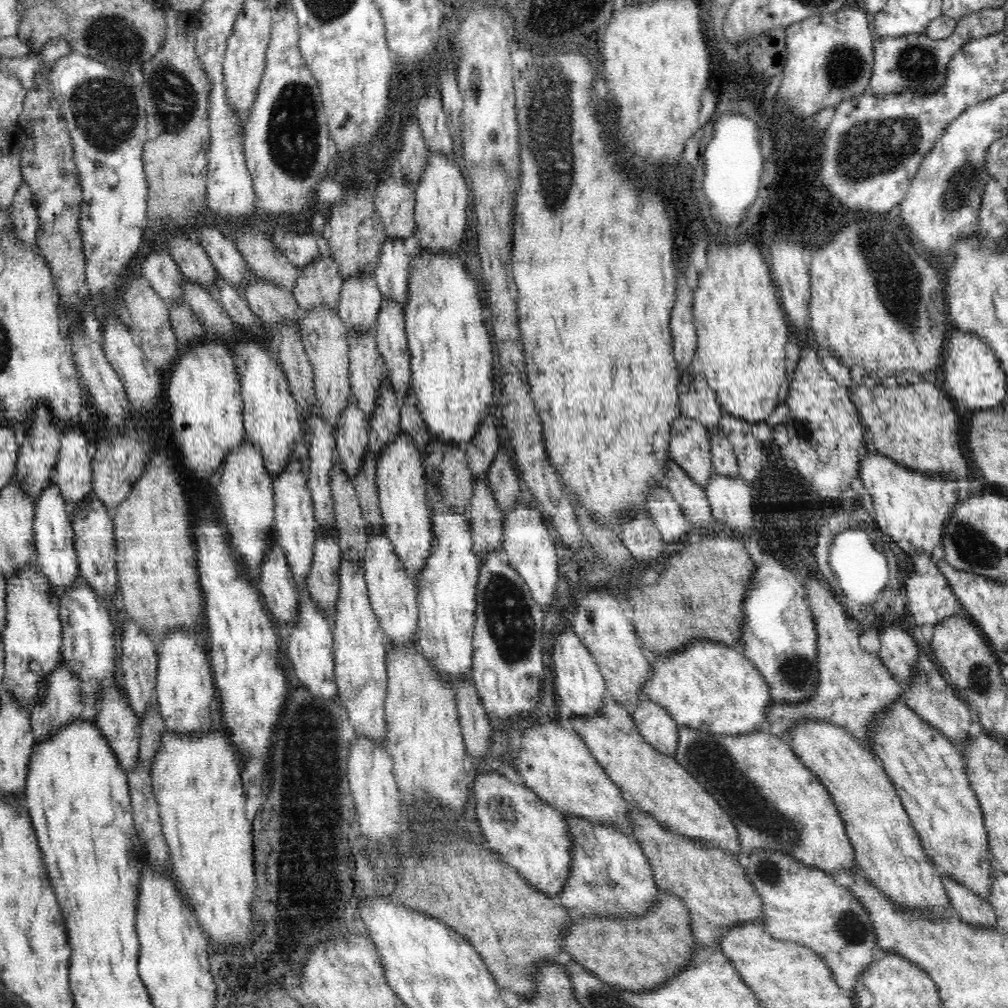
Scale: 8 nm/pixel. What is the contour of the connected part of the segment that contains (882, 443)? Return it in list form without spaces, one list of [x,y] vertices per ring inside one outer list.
[[[902,380],[900,386],[894,386],[893,389],[884,387],[884,382],[867,382],[861,386],[853,382],[849,394],[852,403],[860,413],[862,425],[870,430],[873,444],[878,452],[914,471],[938,475],[938,477],[946,475],[957,482],[960,478],[968,478],[968,462],[966,462],[962,446],[960,446],[960,420],[956,405],[952,403],[950,396],[942,388],[934,386],[933,383],[934,380],[918,382],[918,384]]]

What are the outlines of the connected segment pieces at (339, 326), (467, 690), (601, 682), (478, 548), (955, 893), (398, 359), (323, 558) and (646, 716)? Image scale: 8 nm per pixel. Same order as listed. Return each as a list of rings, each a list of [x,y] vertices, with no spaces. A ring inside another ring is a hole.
[[[326,305],[305,310],[301,322],[301,340],[315,377],[314,383],[319,412],[322,413],[329,426],[333,427],[333,432],[336,432],[336,428],[340,424],[342,411],[346,408],[351,394],[347,330],[346,325],[342,323],[342,319],[339,317],[339,311]]]
[[[470,675],[459,678],[454,684],[459,721],[467,755],[473,760],[481,758],[488,752],[492,724],[490,717],[480,701],[473,678]]]
[[[569,625],[560,628],[555,640],[554,650],[552,650],[552,662],[554,674],[556,674],[554,678],[555,694],[559,706],[566,713],[591,719],[599,714],[599,710],[603,705],[603,698],[608,695],[605,678],[599,671],[594,657],[584,647],[573,627]]]
[[[484,479],[473,481],[469,522],[474,553],[480,560],[490,551],[502,547],[503,513],[498,509],[494,493]]]
[[[943,876],[943,885],[952,901],[953,911],[962,921],[970,925],[998,929],[996,915],[985,898],[980,898],[974,891],[970,891],[962,883],[955,882],[948,876]]]
[[[383,297],[376,321],[377,349],[385,362],[386,374],[391,386],[401,397],[411,389],[411,355],[405,329],[402,305]]]
[[[315,524],[317,537],[313,544],[311,569],[306,577],[310,598],[324,611],[330,621],[330,632],[334,630],[336,601],[339,593],[339,568],[343,555],[339,545],[337,527],[334,525]]]
[[[644,698],[636,705],[631,717],[648,744],[661,753],[675,755],[679,726],[665,708]]]

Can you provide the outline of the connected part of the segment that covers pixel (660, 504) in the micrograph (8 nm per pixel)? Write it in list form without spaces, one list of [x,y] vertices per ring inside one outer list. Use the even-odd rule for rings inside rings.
[[[656,485],[649,490],[647,497],[649,517],[654,521],[655,527],[660,531],[668,547],[671,548],[674,543],[681,544],[681,542],[684,542],[692,528],[687,518],[684,517],[684,512],[678,505],[678,502],[673,500],[673,494],[667,488],[662,487],[662,485]]]

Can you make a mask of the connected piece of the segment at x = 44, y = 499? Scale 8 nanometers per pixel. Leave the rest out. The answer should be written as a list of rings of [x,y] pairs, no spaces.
[[[54,477],[33,507],[36,562],[40,565],[40,570],[44,573],[44,576],[50,581],[52,591],[54,591],[56,597],[60,598],[71,589],[75,578],[78,577],[79,566],[74,544],[71,514],[66,508],[66,502],[61,496]]]

